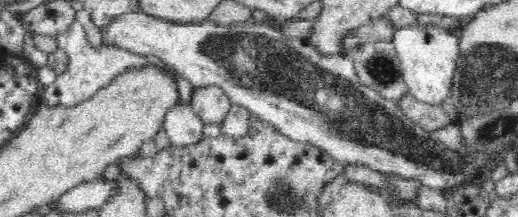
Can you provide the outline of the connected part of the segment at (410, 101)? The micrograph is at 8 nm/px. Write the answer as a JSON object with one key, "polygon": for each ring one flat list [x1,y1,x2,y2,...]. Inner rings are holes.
{"polygon":[[410,91,404,92,398,102,404,114,424,126,428,132,432,131,432,128,444,127,452,121,440,104,420,101]]}

